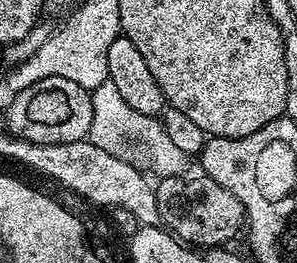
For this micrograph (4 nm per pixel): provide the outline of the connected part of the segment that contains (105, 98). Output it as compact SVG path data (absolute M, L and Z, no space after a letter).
M108 81L92 91L92 125L88 139L100 149L158 179L185 176L188 171L186 166L192 163L191 156L183 153L170 140L168 133L164 133L157 118L136 113L136 109L132 109L132 105L128 105L128 101L124 101L124 97L120 97L119 91Z

